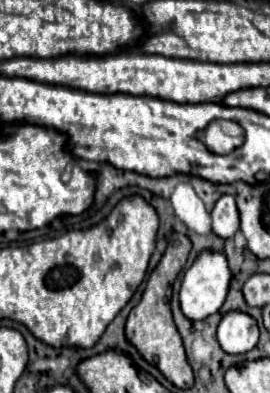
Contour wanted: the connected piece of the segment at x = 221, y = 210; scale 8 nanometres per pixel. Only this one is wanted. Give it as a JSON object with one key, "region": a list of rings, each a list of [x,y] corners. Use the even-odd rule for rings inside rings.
{"region":[[[220,195],[212,209],[212,231],[218,237],[234,237],[240,229],[240,215],[236,211],[236,201],[232,195]]]}

